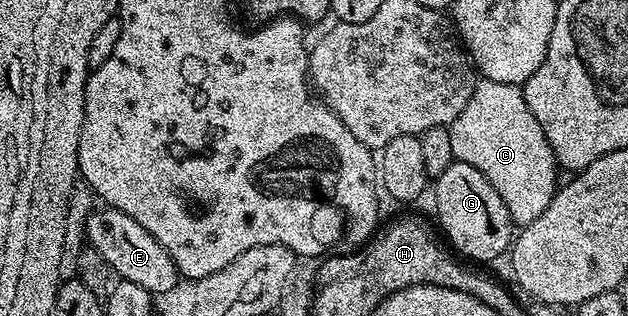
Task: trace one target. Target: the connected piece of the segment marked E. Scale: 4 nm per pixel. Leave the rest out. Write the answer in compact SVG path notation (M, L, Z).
M109 208L95 209L87 218L84 238L89 249L100 252L100 256L108 260L111 271L121 281L140 284L140 288L144 288L151 296L166 294L180 282L176 264L172 256L168 256L164 244L160 244L152 232L140 228L132 216L124 216L124 212Z

